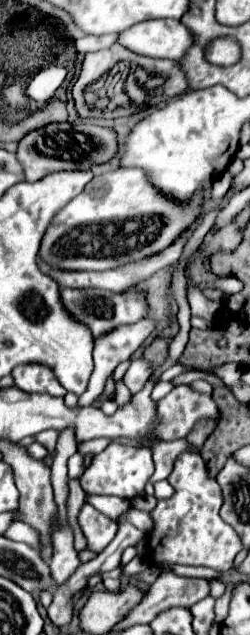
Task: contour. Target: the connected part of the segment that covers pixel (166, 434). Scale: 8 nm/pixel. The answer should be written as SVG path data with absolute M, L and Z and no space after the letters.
M178 385L160 399L156 403L156 413L160 413L160 421L164 421L164 425L156 429L156 437L164 441L184 439L200 419L218 419L212 397L196 393L188 385Z

